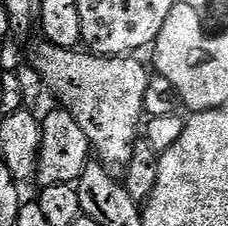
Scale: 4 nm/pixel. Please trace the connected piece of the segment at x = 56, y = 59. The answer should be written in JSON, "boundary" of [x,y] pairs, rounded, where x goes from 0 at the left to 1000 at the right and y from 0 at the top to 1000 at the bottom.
{"boundary":[[[189,173],[162,181],[162,199],[140,217],[140,305],[175,336],[180,367],[193,372],[254,442],[263,442],[250,447],[259,478],[289,487],[307,509],[325,509],[325,527],[342,553],[360,562],[360,580],[377,588],[377,615],[390,619],[399,642],[399,673],[421,681],[452,726],[478,739],[513,739],[509,730],[522,730],[522,739],[557,735],[570,721],[575,690],[588,673],[596,619],[618,602],[623,540],[640,518],[632,496],[632,442],[640,438],[640,385],[649,381],[658,305],[649,310],[645,296],[610,270],[610,248],[596,243],[548,243],[539,252],[425,252],[421,239],[399,226],[364,226],[368,235],[351,235],[355,226],[338,226],[333,217],[294,217],[289,208],[224,199],[219,186]]]}

